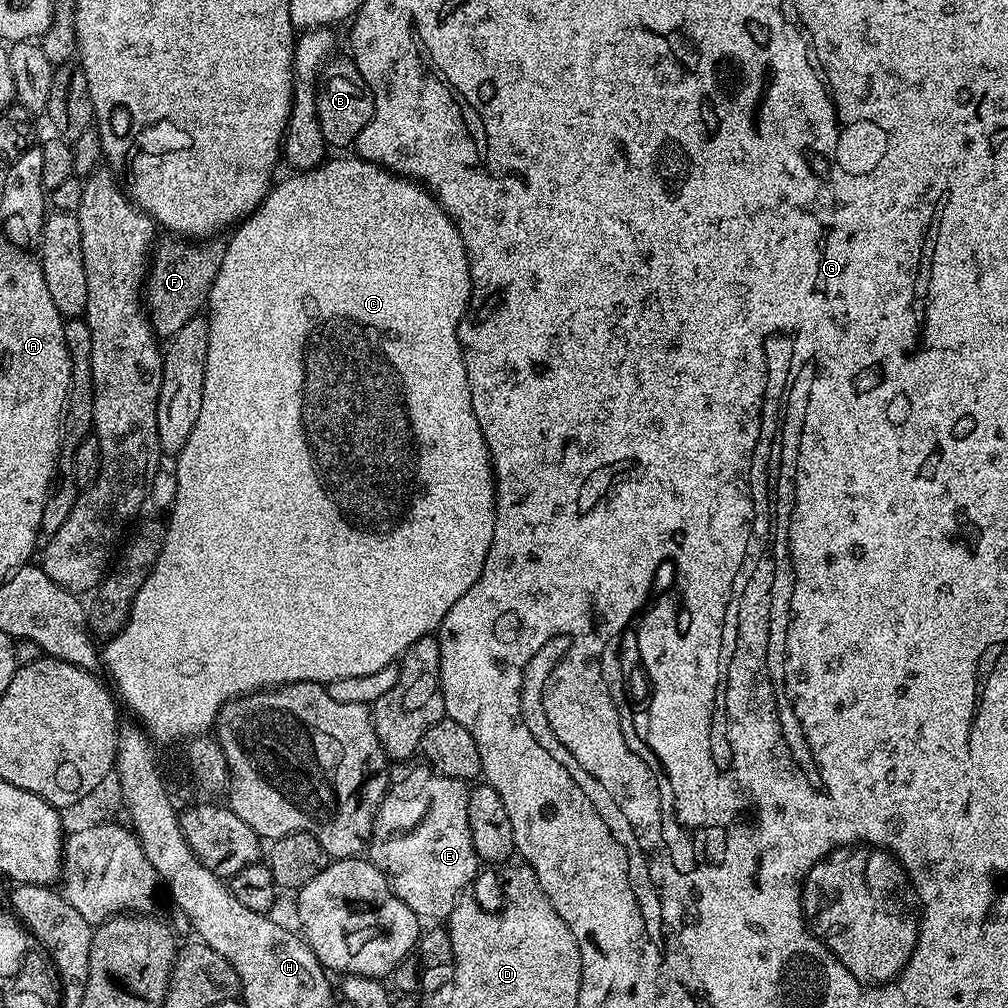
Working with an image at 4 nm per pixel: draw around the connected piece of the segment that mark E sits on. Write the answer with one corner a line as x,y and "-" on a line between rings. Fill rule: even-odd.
431,770
410,776
406,782
389,787
372,823
372,839
366,849
367,855
391,880
396,896
425,921
447,921
456,901
465,895
478,873
478,857
468,821
468,789
465,781
446,778

